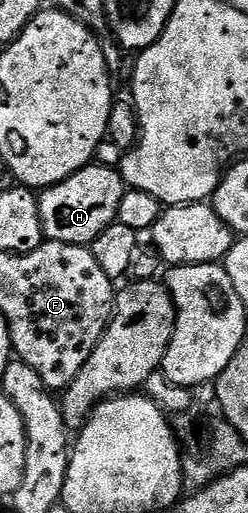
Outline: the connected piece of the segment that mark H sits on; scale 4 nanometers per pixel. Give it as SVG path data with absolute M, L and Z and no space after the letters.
M98 164L86 165L68 179L41 190L38 210L42 232L49 240L88 247L108 226L117 222L120 199L124 199L128 186L117 168Z

